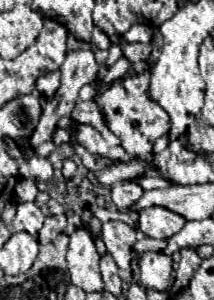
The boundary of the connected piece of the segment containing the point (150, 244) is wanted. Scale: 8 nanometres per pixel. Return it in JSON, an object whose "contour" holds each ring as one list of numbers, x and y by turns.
{"contour":[[138,231,138,241,136,241,136,245,134,245,134,251,136,251,138,255,140,255,140,253,146,253,146,251,156,253,156,251,162,251,164,247,166,247,166,241,164,241,164,239,156,241,156,239,146,237,144,233,140,233,140,231]]}

